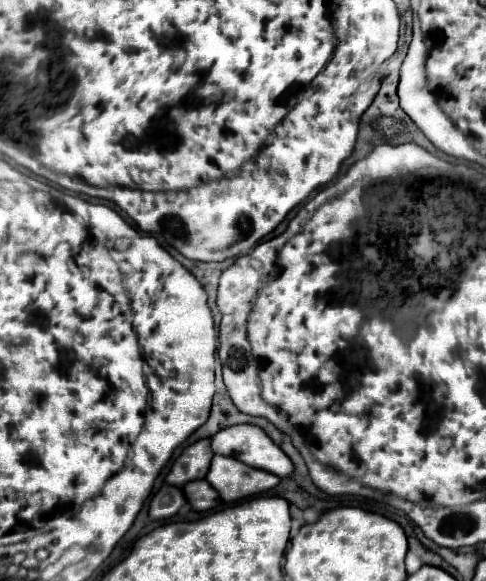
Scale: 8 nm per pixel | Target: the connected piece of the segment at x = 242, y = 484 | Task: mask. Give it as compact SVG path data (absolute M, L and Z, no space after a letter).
M214 455L206 481L220 493L222 501L234 503L276 487L280 479L274 473L248 467L234 457Z

